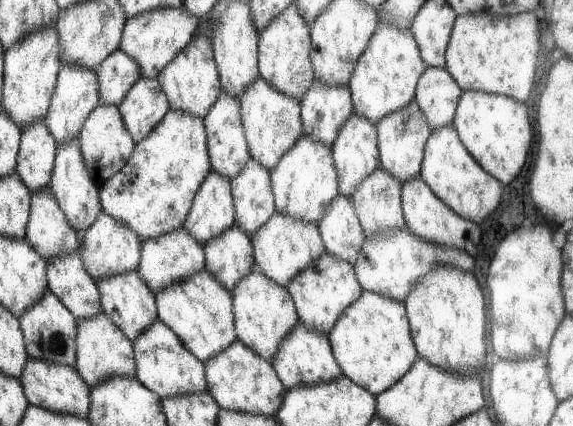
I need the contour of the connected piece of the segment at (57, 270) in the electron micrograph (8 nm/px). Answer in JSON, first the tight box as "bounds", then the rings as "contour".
{"bounds":[47,250,102,319],"contour":[[[79,250],[47,260],[49,291],[80,319],[102,313],[96,280],[86,271]]]}

